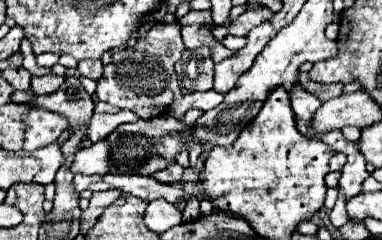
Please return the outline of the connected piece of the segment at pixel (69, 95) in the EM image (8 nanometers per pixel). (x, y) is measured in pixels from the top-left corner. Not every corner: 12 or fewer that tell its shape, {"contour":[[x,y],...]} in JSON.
{"contour":[[65,77],[57,93],[35,105],[61,113],[71,123],[63,153],[71,163],[93,115],[91,95],[77,77]]}

